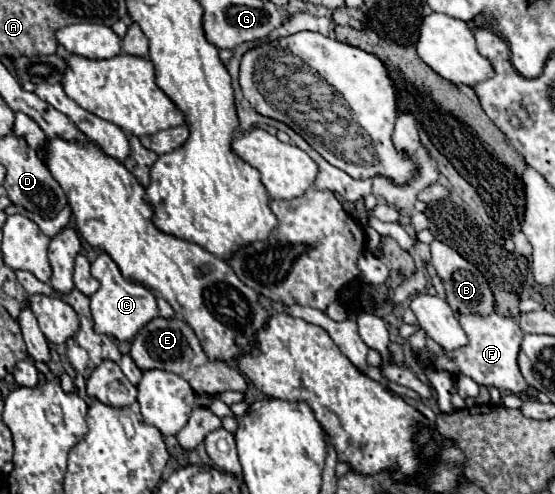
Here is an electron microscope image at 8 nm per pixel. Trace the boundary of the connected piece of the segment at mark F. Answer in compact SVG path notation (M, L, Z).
M466 314L466 316L460 316L460 326L468 336L468 346L448 352L450 356L454 356L454 360L448 360L444 356L432 356L436 368L448 370L452 374L462 372L470 376L476 384L484 384L488 388L496 386L502 392L506 390L512 394L522 394L528 388L528 384L518 368L518 348L524 336L522 328L518 328L518 322L514 318L504 318L500 314L492 314L488 318Z

